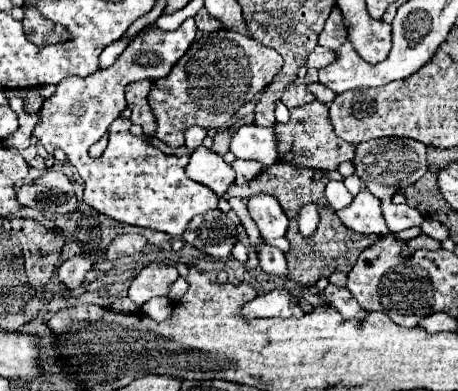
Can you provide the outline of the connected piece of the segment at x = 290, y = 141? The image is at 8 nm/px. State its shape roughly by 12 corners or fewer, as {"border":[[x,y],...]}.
{"border":[[314,100],[276,124],[280,158],[336,170],[356,146]]}

